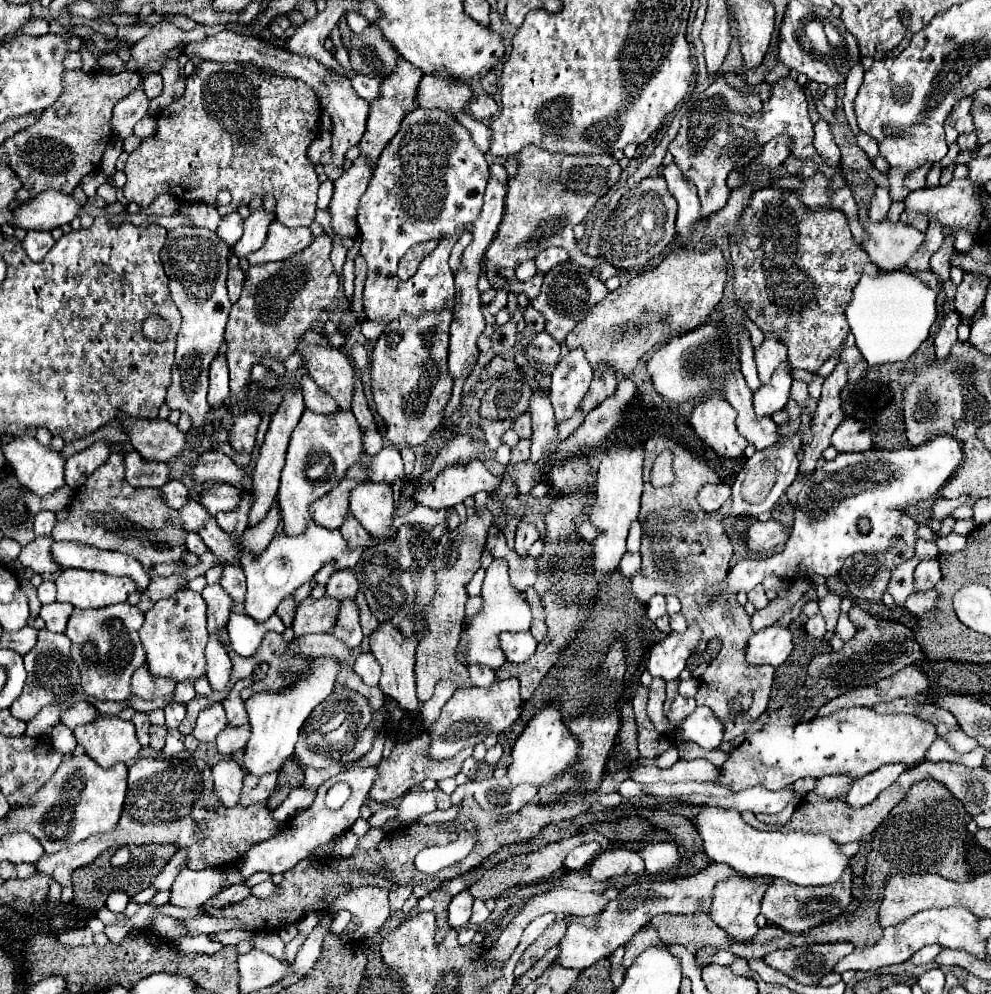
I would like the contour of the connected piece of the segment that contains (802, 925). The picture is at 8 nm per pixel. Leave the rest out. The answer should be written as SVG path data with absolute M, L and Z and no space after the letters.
M845 870L841 880L829 886L797 886L789 884L787 880L775 878L761 902L761 914L767 918L767 922L777 924L785 930L805 932L843 914L849 902L851 902L851 870Z

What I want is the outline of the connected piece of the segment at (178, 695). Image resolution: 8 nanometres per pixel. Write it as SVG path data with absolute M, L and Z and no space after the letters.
M177 684L177 686L175 686L175 692L173 692L173 700L171 700L171 702L187 704L191 698L195 698L193 684Z

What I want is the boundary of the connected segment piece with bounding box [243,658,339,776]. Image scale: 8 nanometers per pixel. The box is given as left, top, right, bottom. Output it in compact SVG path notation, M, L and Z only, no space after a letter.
M315 658L309 664L309 672L303 672L297 684L283 688L281 692L255 692L245 700L245 710L251 724L251 740L243 754L243 766L249 774L263 776L269 772L279 772L283 762L293 756L295 742L299 738L299 728L311 714L311 710L321 704L333 690L339 672L339 662L333 658Z

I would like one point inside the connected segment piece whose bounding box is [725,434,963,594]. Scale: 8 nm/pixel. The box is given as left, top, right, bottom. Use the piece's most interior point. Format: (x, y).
(852, 505)

